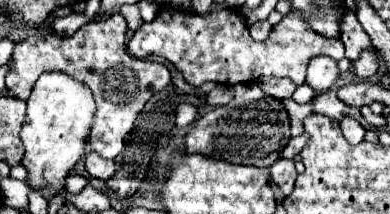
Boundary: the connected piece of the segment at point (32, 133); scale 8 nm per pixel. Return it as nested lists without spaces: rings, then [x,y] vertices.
[[[45,72],[39,76],[33,94],[27,100],[27,118],[21,128],[21,140],[25,146],[23,166],[27,170],[29,188],[43,190],[49,196],[65,190],[65,178],[71,174],[87,146],[93,116],[95,102],[83,82],[63,72]]]

